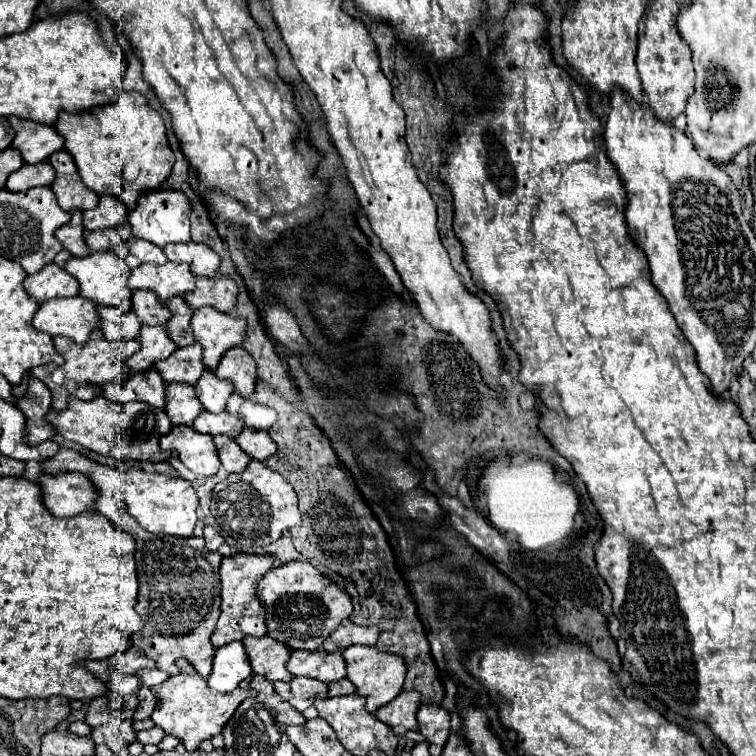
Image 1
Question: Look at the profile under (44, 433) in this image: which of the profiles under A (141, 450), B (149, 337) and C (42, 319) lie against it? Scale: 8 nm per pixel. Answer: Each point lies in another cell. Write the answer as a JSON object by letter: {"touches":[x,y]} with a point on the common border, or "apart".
{"A":{"touches":[49,422]},"B":"apart","C":"apart"}

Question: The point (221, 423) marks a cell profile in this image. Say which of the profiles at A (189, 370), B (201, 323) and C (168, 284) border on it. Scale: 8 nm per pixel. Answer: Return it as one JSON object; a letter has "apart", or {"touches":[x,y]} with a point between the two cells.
{"A":"apart","B":"apart","C":"apart"}

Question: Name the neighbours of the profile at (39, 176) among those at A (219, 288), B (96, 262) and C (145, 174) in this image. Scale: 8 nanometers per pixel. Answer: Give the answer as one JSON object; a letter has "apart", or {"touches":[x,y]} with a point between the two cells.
{"A":"apart","B":"apart","C":"apart"}

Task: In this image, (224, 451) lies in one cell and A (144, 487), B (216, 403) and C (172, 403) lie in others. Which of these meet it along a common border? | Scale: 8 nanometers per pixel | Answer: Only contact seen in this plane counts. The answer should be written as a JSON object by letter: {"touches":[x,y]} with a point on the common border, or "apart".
{"A":"apart","B":"apart","C":"apart"}

